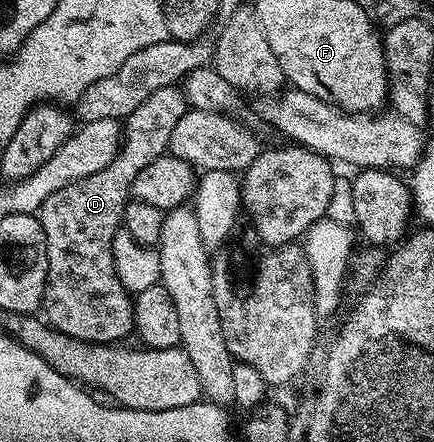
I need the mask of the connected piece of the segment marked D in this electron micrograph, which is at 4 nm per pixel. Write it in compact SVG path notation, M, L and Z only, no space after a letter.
M174 85L171 87L164 87L163 89L155 89L155 93L151 93L151 97L147 97L147 101L143 101L143 105L139 105L139 109L135 109L135 113L131 113L128 119L123 123L123 138L121 140L121 148L115 157L115 161L111 161L111 165L107 165L107 169L103 169L99 173L95 173L91 177L83 177L79 181L69 183L63 189L59 189L59 193L51 193L51 197L47 197L47 201L43 201L39 212L41 221L41 232L45 238L47 245L47 283L45 285L45 296L41 298L41 311L43 318L54 331L62 331L67 337L75 337L81 339L85 343L107 343L110 345L120 344L130 334L135 331L135 324L133 322L133 299L130 292L127 291L121 283L117 271L113 265L112 257L112 240L117 231L122 230L123 220L125 218L125 206L131 201L130 191L135 181L135 177L139 177L139 173L143 173L143 169L147 169L147 165L154 163L160 155L166 154L169 149L169 142L171 141L171 133L175 133L175 125L179 120L185 117L187 104L185 101L184 90L180 86Z

